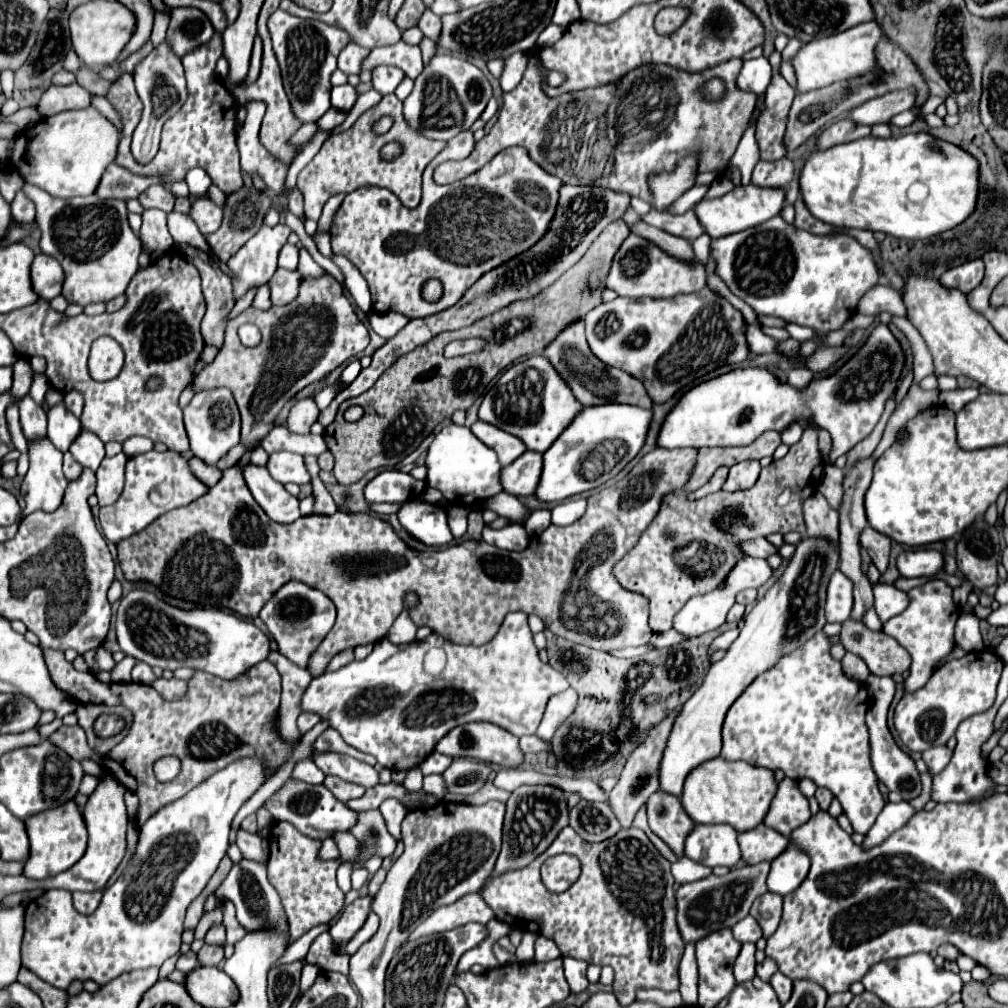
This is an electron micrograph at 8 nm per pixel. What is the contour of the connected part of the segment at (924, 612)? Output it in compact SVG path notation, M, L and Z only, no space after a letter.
M928 580L926 586L912 588L908 592L908 598L910 598L908 608L884 624L884 632L888 636L896 638L912 656L910 676L906 678L906 692L914 692L914 690L922 688L928 682L928 678L932 676L934 666L942 658L946 658L952 652L952 648L956 646L954 644L954 626L960 616L960 608L952 600L952 588L950 586L946 588L946 586L948 584L944 580Z

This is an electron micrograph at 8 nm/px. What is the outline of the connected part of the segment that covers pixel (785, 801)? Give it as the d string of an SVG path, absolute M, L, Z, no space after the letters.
M784 778L778 786L778 792L772 800L768 814L764 816L764 824L788 838L792 830L808 822L808 818L810 818L808 798L800 794L796 780Z

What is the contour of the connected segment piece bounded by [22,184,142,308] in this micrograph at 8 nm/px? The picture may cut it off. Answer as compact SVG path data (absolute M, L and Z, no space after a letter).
M24 184L26 196L36 204L36 224L40 228L40 248L60 262L64 268L62 296L68 304L88 306L108 302L126 292L138 270L140 238L128 226L128 210L124 200L86 198L52 198L48 192Z

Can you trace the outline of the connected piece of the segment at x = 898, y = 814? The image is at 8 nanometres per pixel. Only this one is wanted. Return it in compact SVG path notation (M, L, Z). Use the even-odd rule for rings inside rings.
M888 802L884 806L884 810L880 812L878 820L874 822L874 826L870 828L870 832L866 834L866 840L864 840L864 848L870 848L870 846L878 846L882 844L892 832L896 832L900 826L904 826L918 810L914 810L908 802L898 802L898 804L892 804Z

